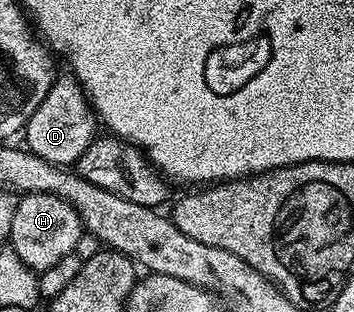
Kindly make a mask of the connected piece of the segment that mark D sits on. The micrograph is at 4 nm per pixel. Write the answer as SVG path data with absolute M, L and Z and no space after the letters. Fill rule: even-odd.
M70 73L58 75L47 92L47 96L40 101L39 107L28 118L23 131L25 137L24 145L30 153L39 156L48 163L54 163L57 166L70 167L76 165L78 157L83 154L97 136L97 117L89 104L89 100L82 92L81 85Z

